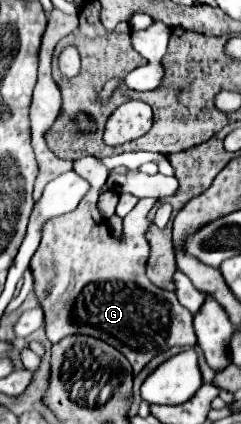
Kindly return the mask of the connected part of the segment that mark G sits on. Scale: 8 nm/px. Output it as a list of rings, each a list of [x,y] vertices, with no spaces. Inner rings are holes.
[[[94,198],[80,200],[80,204],[74,212],[50,218],[42,226],[42,240],[30,260],[30,270],[34,274],[36,300],[44,310],[46,336],[52,344],[56,344],[64,336],[72,336],[72,334],[94,336],[94,338],[114,346],[118,352],[122,352],[128,358],[128,362],[132,364],[134,374],[138,374],[158,352],[162,352],[170,346],[190,348],[196,344],[196,334],[192,328],[192,314],[188,310],[184,310],[184,306],[180,306],[174,292],[162,290],[146,278],[146,260],[148,260],[148,252],[150,252],[148,242],[146,242],[146,232],[152,224],[165,228],[173,210],[170,204],[163,203],[155,217],[150,220],[148,213],[152,210],[154,202],[156,202],[156,198],[144,198],[136,204],[136,208],[124,218],[120,238],[114,238],[112,232],[108,230],[106,220],[100,216]]]

